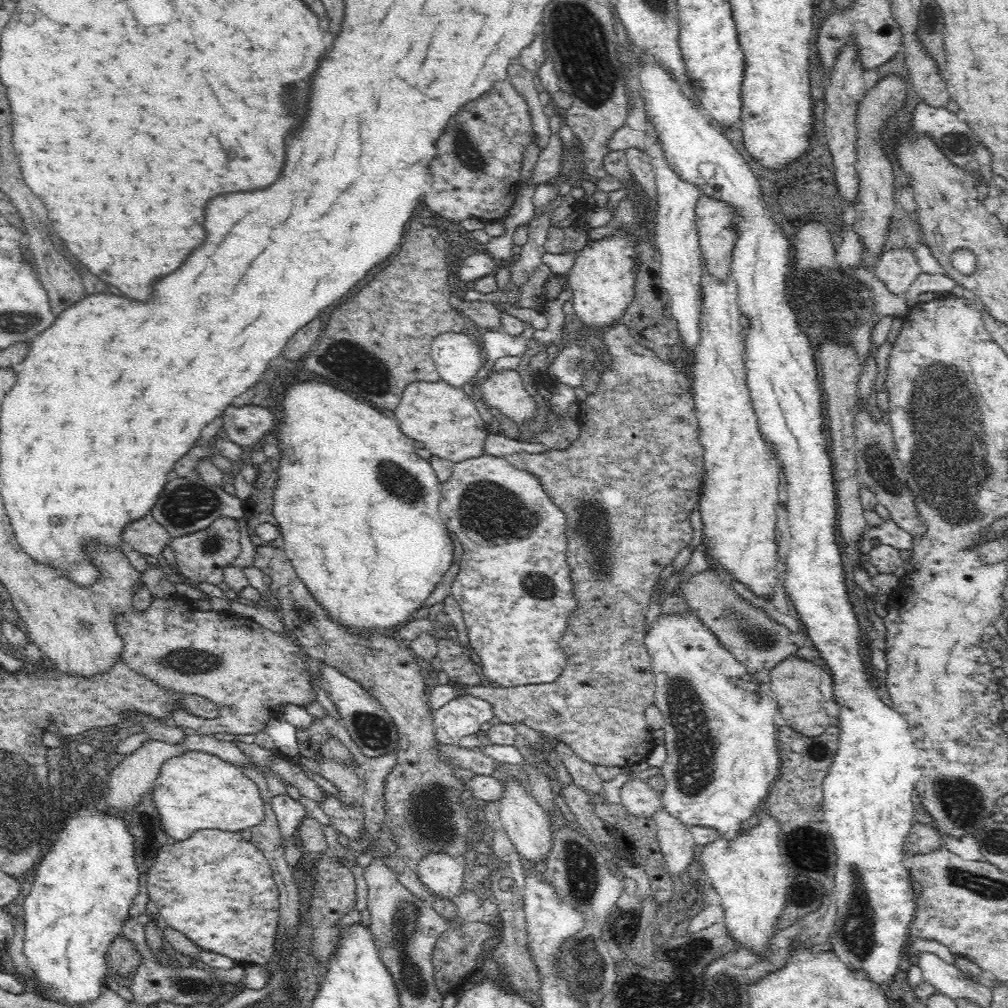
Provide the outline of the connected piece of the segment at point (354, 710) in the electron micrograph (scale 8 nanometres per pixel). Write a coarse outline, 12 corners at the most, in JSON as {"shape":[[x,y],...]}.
{"shape":[[319,663],[340,723],[368,758],[392,754],[398,731],[384,705]]}

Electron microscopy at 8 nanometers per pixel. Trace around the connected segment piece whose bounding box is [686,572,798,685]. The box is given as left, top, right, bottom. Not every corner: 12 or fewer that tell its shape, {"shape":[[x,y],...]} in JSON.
{"shape":[[718,574],[686,586],[690,608],[752,677],[794,657],[775,624]]}

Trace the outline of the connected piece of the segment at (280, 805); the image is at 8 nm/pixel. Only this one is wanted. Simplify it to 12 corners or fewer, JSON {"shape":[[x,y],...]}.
{"shape":[[284,793],[272,796],[272,810],[288,844],[307,815],[299,800]]}

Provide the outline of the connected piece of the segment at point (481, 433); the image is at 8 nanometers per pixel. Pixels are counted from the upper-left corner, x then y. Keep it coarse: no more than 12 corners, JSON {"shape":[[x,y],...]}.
{"shape":[[442,380],[406,385],[408,440],[456,463],[488,434],[472,396]]}

